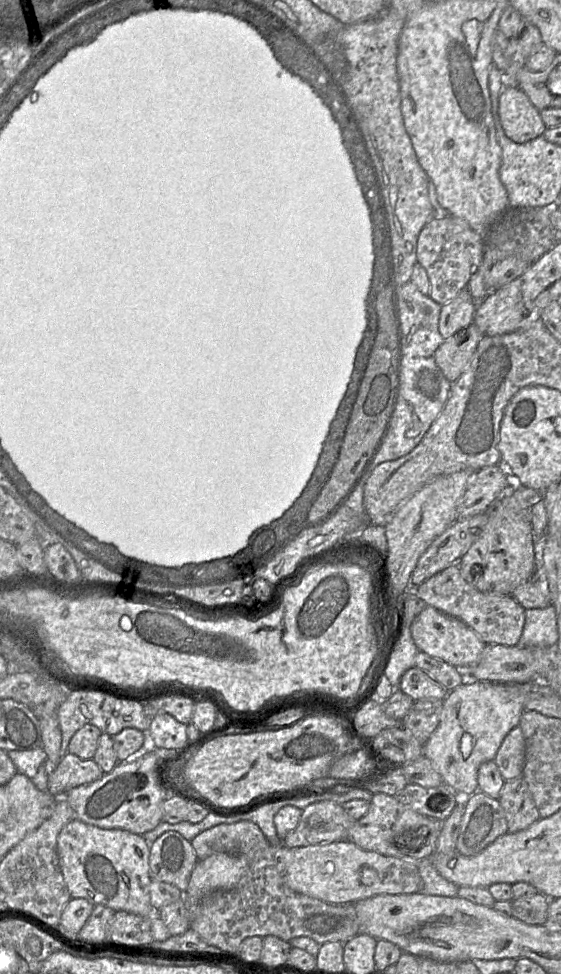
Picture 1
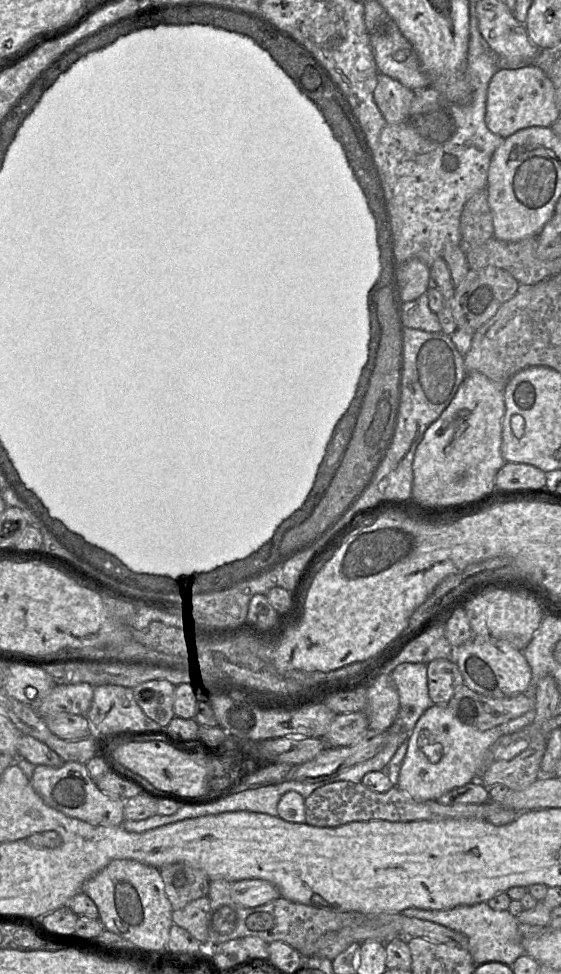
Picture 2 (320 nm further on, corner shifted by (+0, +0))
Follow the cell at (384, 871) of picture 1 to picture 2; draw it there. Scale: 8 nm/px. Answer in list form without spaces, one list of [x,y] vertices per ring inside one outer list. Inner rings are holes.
[[[243,879],[231,887],[234,902],[244,907],[257,907],[281,897],[274,884],[263,879]]]

